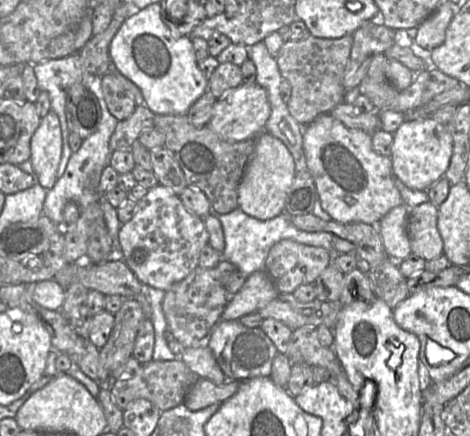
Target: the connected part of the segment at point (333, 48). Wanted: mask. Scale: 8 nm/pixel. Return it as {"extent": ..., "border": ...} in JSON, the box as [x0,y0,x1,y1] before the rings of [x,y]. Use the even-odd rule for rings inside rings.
{"extent":[276,35,353,125],"border":[[[309,35],[304,40],[288,40],[282,45],[276,60],[281,76],[291,86],[288,110],[299,124],[308,125],[320,114],[329,113],[343,102],[346,90],[342,81],[352,44],[353,35],[338,39],[317,38]]]}

